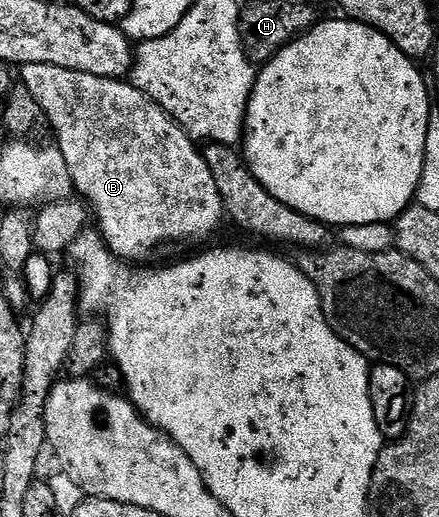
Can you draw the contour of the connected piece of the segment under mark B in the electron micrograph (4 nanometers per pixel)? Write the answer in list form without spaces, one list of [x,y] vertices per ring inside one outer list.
[[[50,63],[23,66],[18,77],[30,95],[38,99],[54,133],[56,129],[54,141],[62,151],[62,159],[66,159],[73,190],[81,193],[79,196],[90,206],[94,221],[100,224],[100,236],[117,258],[136,263],[139,257],[154,252],[159,245],[204,241],[219,227],[220,220],[225,220],[218,183],[214,183],[214,175],[210,175],[210,167],[197,142],[161,105],[151,101],[135,85],[124,79],[86,75]]]

